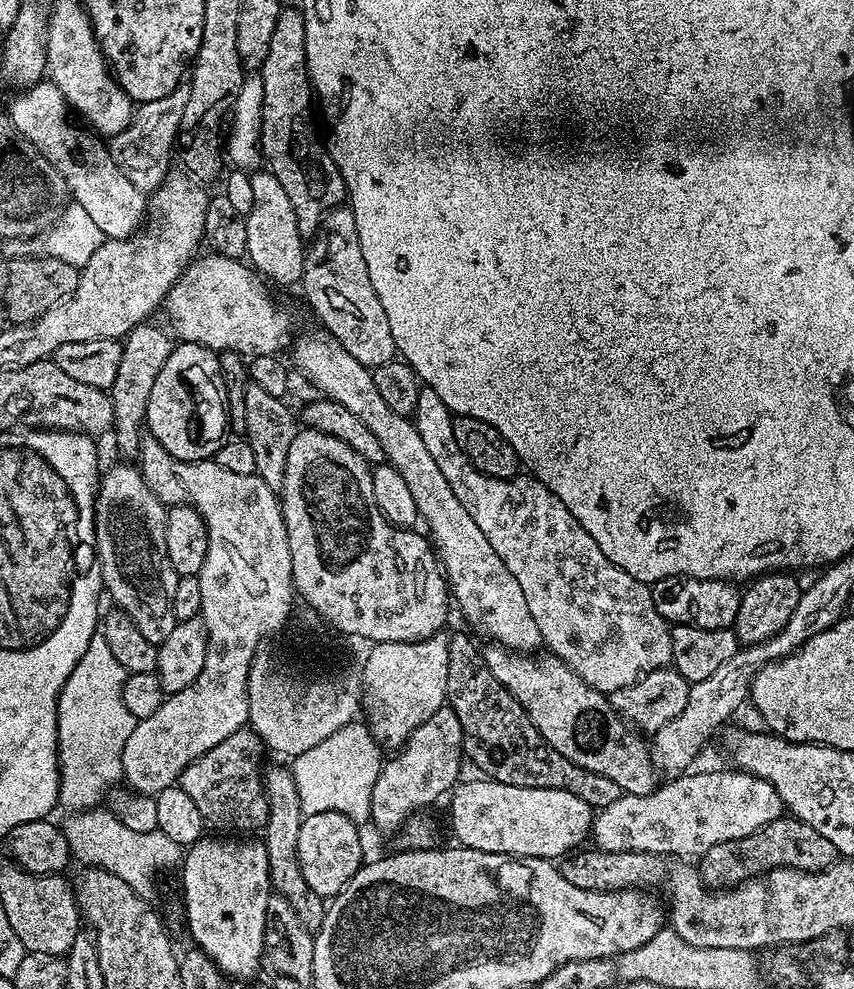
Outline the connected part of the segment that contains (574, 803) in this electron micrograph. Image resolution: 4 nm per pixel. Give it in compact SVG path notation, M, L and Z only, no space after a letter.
M479 778L457 783L450 793L450 822L463 847L483 853L558 860L591 835L595 809L572 791L510 786Z

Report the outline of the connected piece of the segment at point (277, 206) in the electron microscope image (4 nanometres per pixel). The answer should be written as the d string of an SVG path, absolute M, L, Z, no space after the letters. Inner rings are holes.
M271 170L253 171L250 187L254 193L254 206L246 218L246 256L253 269L265 272L274 283L299 285L304 278L305 241L298 230L298 218L294 218L294 205L282 187L282 182ZM304 243L304 244L303 244ZM261 268L261 269L260 269Z

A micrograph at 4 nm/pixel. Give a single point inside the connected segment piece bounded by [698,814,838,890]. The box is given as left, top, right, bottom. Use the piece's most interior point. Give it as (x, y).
(786, 842)

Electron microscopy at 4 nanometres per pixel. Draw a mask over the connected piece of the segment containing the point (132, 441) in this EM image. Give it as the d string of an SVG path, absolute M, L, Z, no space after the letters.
M153 322L139 324L123 337L124 354L118 368L118 378L114 378L110 389L112 398L112 428L116 432L116 448L121 457L134 458L140 456L140 442L146 428L148 418L148 399L150 390L154 390L154 381L158 378L158 370L166 366L166 358L170 358L174 347L174 336L167 327L159 328Z

